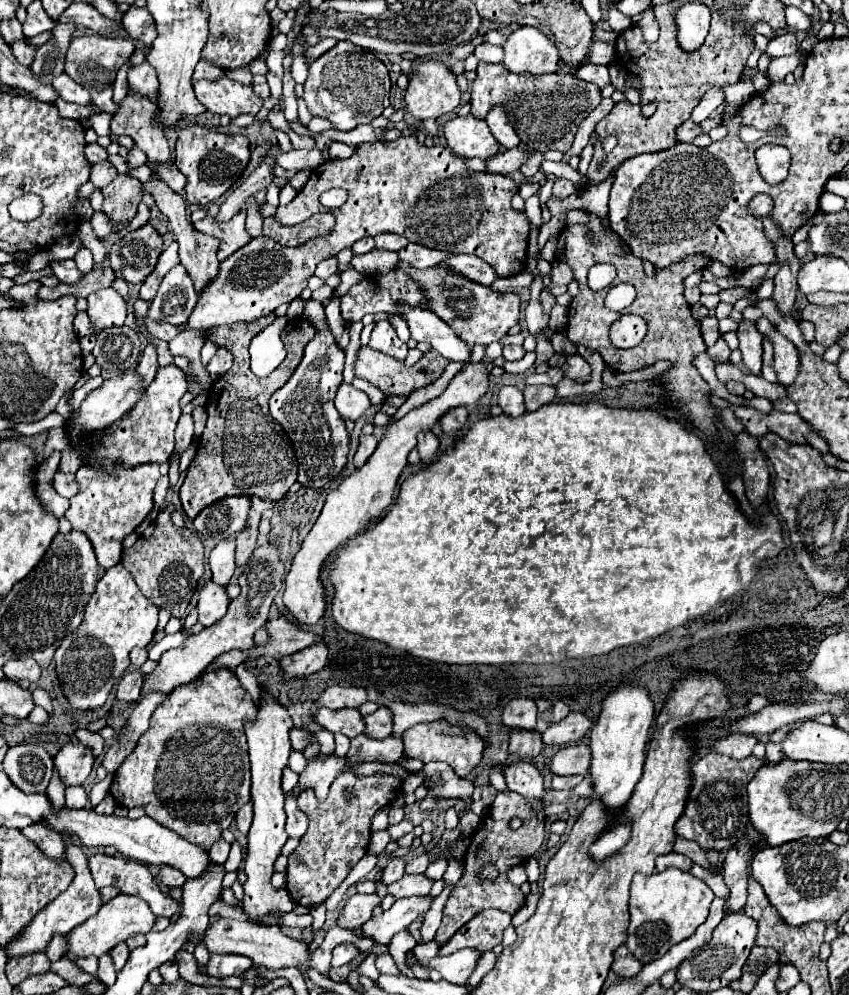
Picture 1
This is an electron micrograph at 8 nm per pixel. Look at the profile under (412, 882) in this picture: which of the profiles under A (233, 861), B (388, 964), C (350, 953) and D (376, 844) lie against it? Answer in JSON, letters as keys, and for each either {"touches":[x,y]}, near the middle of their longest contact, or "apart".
{"A":"apart","B":"apart","C":"apart","D":"apart"}

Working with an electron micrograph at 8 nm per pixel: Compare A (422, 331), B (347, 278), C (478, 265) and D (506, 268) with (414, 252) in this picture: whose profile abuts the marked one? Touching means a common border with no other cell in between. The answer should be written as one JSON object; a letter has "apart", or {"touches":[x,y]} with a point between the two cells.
{"A":"apart","B":"apart","C":{"touches":[444,258]},"D":{"touches":[430,247]}}

